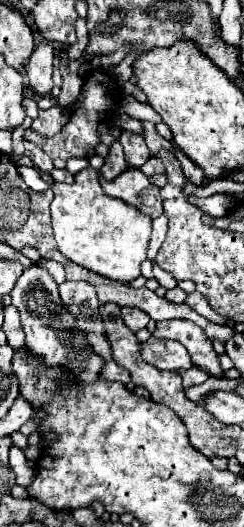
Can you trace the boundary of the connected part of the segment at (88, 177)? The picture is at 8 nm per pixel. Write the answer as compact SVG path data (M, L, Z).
M85 168L79 174L75 174L73 184L55 182L53 192L53 234L61 254L73 260L75 264L109 280L125 284L135 280L141 274L141 262L147 258L151 218L141 212L135 212L133 206L107 196L97 180L97 170L93 168Z

